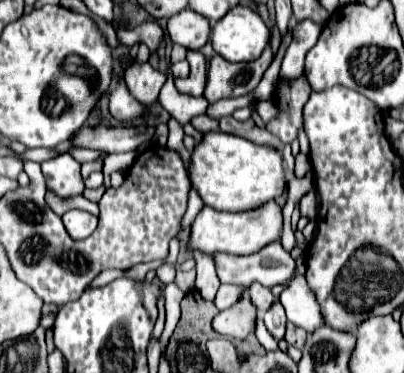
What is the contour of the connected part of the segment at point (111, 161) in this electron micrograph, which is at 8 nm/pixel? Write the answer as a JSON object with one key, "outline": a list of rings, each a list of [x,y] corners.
{"outline":[[[126,152],[119,154],[110,154],[103,165],[104,186],[108,190],[111,187],[110,175],[114,169],[130,167],[138,156],[138,152]]]}

